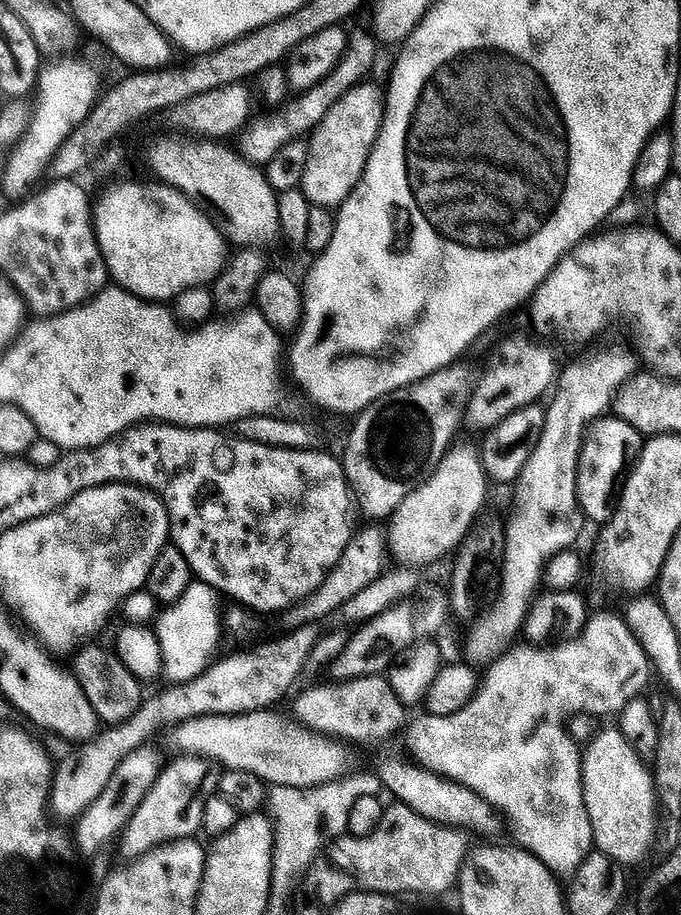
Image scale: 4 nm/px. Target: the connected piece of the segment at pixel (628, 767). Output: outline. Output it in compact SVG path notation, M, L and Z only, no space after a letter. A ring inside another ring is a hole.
M619 730L604 732L593 742L582 756L584 769L584 801L592 827L595 847L617 865L636 864L648 856L656 840L656 810L658 814L658 793L653 773L642 757L628 744Z

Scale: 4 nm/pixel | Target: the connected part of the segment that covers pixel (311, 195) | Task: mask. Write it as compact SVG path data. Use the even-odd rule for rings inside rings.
M361 82L352 88L310 133L306 144L306 168L299 187L309 204L317 208L339 209L359 186L384 121L386 96L375 87L375 83Z

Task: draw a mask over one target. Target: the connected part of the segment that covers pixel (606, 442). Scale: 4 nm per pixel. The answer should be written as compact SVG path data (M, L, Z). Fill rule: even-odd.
M600 418L587 429L587 436L588 445L582 448L582 459L576 474L576 497L580 500L585 517L591 523L593 520L599 526L604 526L612 519L614 505L623 489L626 479L624 463L632 452L632 439L637 439L638 433L635 429L626 427L620 419Z

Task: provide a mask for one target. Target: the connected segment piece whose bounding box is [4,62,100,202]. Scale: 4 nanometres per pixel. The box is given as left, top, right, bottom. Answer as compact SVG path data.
M80 62L55 63L41 73L38 81L38 106L33 109L28 128L15 145L14 153L4 168L4 192L12 202L25 199L28 188L28 172L40 176L53 163L56 152L68 140L70 134L84 121L94 109L100 93L96 88L96 72Z

